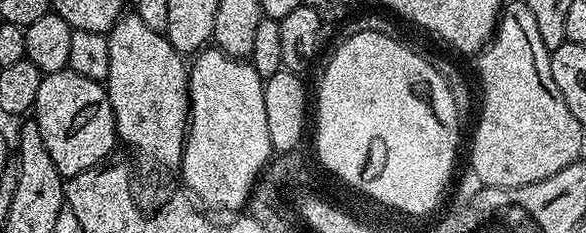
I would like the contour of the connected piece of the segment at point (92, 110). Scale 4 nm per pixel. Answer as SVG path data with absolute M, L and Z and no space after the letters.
M70 70L49 72L44 75L41 87L37 89L33 120L39 125L41 138L45 138L45 150L49 150L49 158L53 158L53 166L57 166L57 170L65 178L76 176L104 163L110 157L107 155L114 150L115 144L117 145L115 115L107 97L106 87L100 81L81 78L81 74Z

